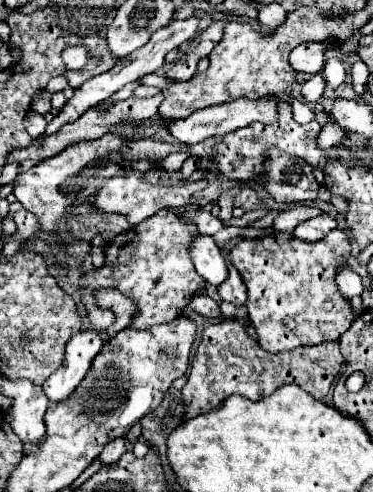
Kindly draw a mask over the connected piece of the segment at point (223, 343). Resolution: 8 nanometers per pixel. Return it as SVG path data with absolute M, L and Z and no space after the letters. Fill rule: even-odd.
M221 319L203 331L201 343L197 347L197 353L195 353L191 369L189 369L187 383L181 389L181 397L183 397L181 421L189 421L201 413L207 413L207 411L219 407L219 403L223 399L227 399L229 395L243 395L247 399L259 399L263 395L271 395L275 389L279 389L285 383L299 385L315 399L323 399L329 393L333 379L341 373L341 365L343 365L343 355L339 353L337 341L327 341L327 343L319 343L313 347L297 347L293 351L283 351L283 353L269 353L257 341L253 341L251 337L245 335L245 329L243 329L245 321L247 319L237 319L237 321Z

